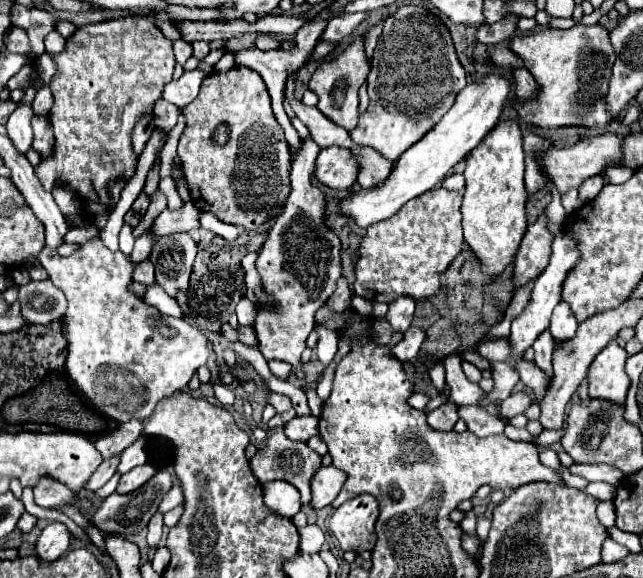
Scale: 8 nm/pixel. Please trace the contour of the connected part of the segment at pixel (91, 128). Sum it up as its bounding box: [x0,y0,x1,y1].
[35,19,177,221]

